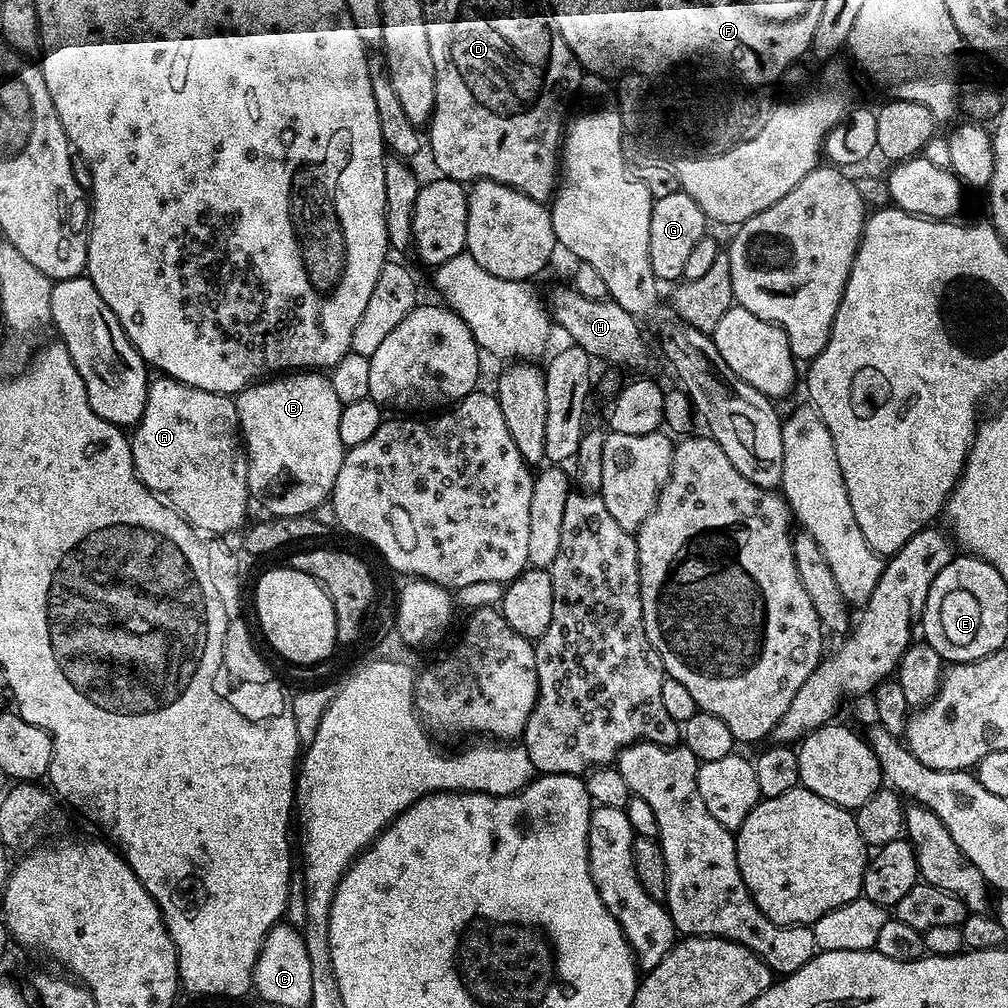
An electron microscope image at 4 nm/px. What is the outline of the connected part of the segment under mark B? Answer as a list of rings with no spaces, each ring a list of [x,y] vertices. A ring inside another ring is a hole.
[[[292,370],[287,374],[276,374],[263,382],[253,382],[241,392],[235,393],[236,409],[240,419],[240,431],[244,438],[244,446],[248,454],[248,491],[253,497],[260,499],[260,504],[265,508],[265,513],[272,516],[306,516],[315,513],[320,503],[327,501],[332,495],[332,487],[338,478],[338,470],[344,461],[346,451],[342,438],[338,438],[338,418],[340,417],[340,404],[338,397],[334,394],[334,386],[331,385],[329,377],[320,370]]]

